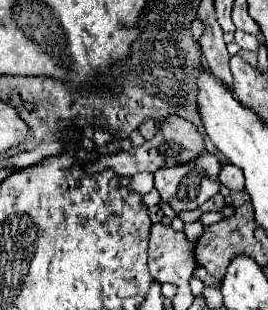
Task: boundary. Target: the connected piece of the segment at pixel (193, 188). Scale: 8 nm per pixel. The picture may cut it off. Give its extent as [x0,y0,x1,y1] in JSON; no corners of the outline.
[155,151,221,213]

